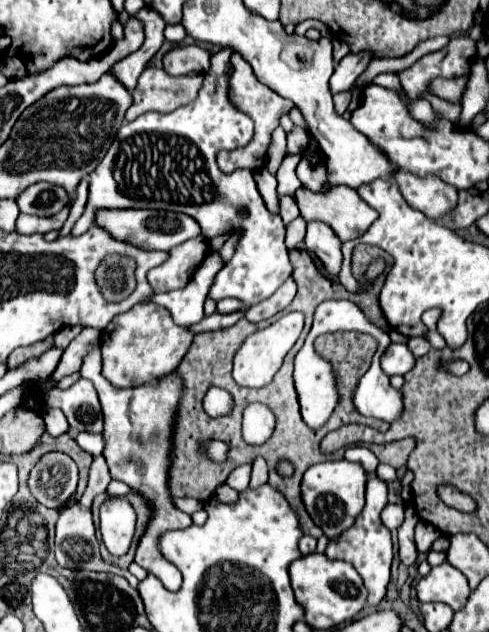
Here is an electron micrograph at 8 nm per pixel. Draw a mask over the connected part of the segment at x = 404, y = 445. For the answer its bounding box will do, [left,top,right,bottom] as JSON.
[372,437,416,469]

